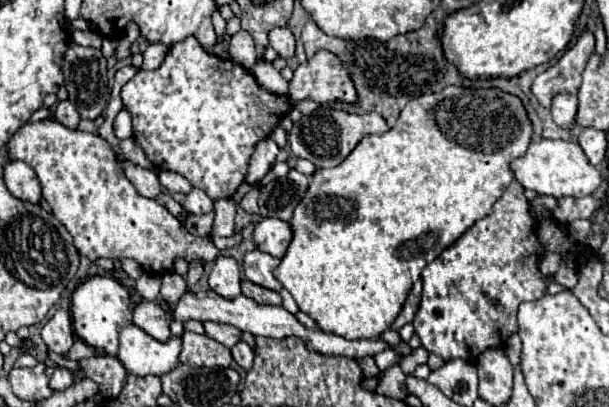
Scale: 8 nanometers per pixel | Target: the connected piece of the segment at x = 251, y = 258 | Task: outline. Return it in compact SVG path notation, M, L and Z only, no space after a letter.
M252 250L244 256L244 274L246 274L246 280L252 282L252 284L258 284L258 286L264 286L268 290L276 290L280 292L282 290L282 284L274 278L272 270L280 264L278 258L266 254L266 252L260 252L260 250Z

